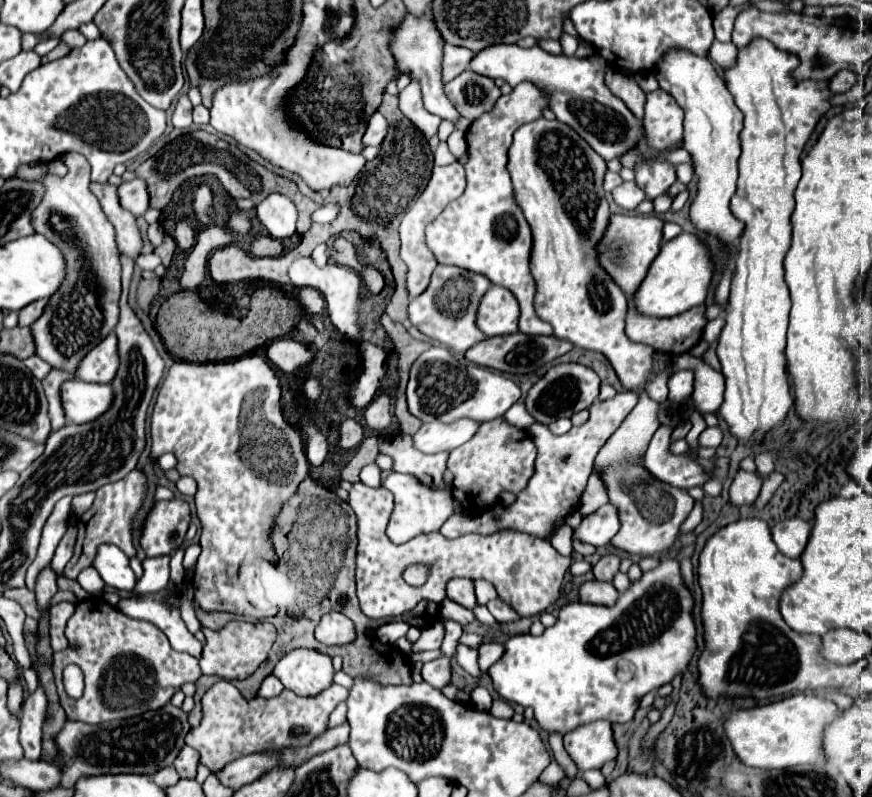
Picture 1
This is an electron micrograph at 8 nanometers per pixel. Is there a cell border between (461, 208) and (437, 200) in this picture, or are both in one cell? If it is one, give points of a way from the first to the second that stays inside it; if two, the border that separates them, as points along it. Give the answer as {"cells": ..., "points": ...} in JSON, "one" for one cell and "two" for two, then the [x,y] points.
{"cells":"two","points":[[438,264],[436,256],[427,246],[426,229],[451,202],[454,202],[459,196],[463,195],[466,188],[464,166]]}

